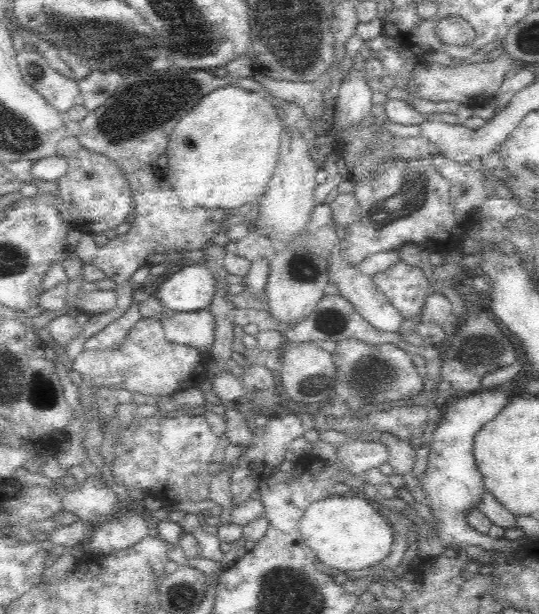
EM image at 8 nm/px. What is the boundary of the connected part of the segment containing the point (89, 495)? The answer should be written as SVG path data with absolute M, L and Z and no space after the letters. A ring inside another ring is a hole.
M90 475L76 491L71 491L61 484L55 489L63 499L63 510L74 513L79 520L88 524L103 521L116 513L116 494L111 483L103 476Z

